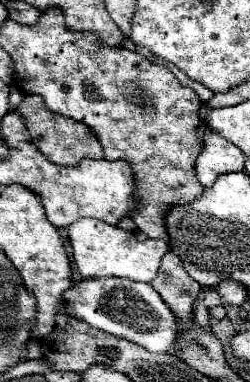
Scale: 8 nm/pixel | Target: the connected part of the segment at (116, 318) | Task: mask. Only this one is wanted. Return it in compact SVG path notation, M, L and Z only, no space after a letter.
M121 277L79 281L63 293L55 323L63 325L73 313L75 317L87 321L91 327L97 327L115 337L135 341L153 353L175 355L175 337L179 337L179 325L171 309L163 303L159 293L149 283L135 283Z

